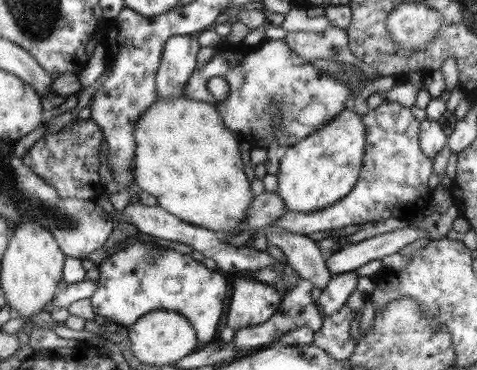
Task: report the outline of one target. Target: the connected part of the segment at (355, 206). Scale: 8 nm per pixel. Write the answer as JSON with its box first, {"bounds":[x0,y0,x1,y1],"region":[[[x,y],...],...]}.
{"bounds":[275,100,433,236],"region":[[[384,100],[380,106],[368,111],[364,115],[365,159],[362,164],[361,177],[353,191],[342,200],[321,211],[314,213],[286,211],[276,219],[275,225],[298,235],[309,236],[317,231],[340,229],[348,227],[348,225],[361,225],[391,217],[411,221],[420,216],[428,207],[426,203],[431,201],[431,193],[433,193],[428,187],[428,179],[432,175],[432,160],[420,151],[420,145],[418,145],[418,131],[421,131],[421,123],[422,121],[418,121],[418,117],[414,116],[414,109],[407,105],[400,105],[398,102]]]}

